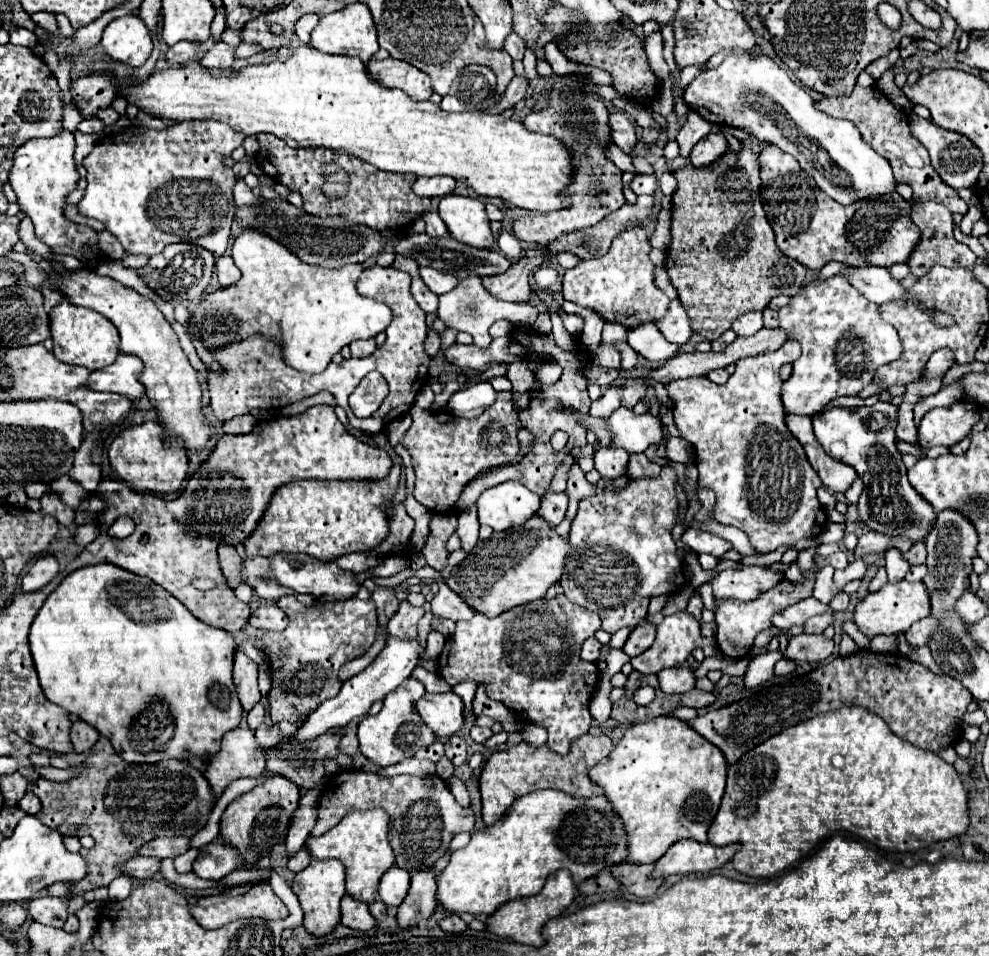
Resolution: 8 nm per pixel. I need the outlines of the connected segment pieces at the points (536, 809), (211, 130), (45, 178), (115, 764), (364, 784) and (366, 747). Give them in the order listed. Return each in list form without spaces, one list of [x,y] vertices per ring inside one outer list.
[[[536,790],[528,796],[518,798],[508,810],[510,814],[506,814],[500,822],[488,826],[486,832],[474,832],[470,844],[452,854],[448,866],[438,876],[436,890],[436,902],[444,910],[454,914],[492,916],[502,904],[510,900],[538,894],[546,878],[560,868],[568,868],[574,882],[580,884],[582,880],[596,876],[602,868],[618,864],[626,858],[624,828],[620,826],[620,818],[612,814],[612,806],[608,806],[608,800],[604,796],[578,800],[558,790]]]
[[[190,120],[164,130],[138,128],[138,132],[128,130],[108,136],[110,138],[100,140],[82,162],[88,170],[88,186],[78,204],[78,212],[102,222],[104,228],[124,246],[124,252],[162,252],[164,246],[172,242],[190,242],[222,256],[226,252],[230,224],[236,214],[232,198],[236,178],[232,168],[226,168],[220,158],[230,156],[232,150],[241,146],[244,134],[232,130],[224,122]]]
[[[62,130],[52,138],[28,140],[14,152],[14,166],[10,170],[10,184],[18,196],[20,208],[34,222],[36,238],[52,248],[56,254],[70,254],[78,258],[86,268],[96,268],[104,254],[100,254],[96,244],[96,232],[88,226],[74,224],[64,218],[66,194],[76,188],[78,172],[74,164],[74,134]]]
[[[102,736],[84,758],[84,764],[86,764],[84,772],[72,778],[70,782],[60,784],[46,778],[38,778],[32,788],[32,792],[42,800],[42,810],[36,814],[40,822],[58,830],[62,836],[72,836],[72,826],[74,826],[76,836],[92,836],[96,842],[94,848],[80,850],[80,854],[94,866],[96,874],[76,882],[72,894],[82,894],[96,886],[108,886],[114,878],[122,876],[122,864],[136,858],[140,846],[144,846],[152,838],[172,834],[172,832],[184,832],[184,836],[194,836],[198,830],[204,828],[214,808],[212,790],[206,778],[202,776],[200,770],[196,770],[188,762],[162,760],[156,764],[128,764],[114,752],[110,740]]]
[[[342,770],[328,778],[322,798],[320,814],[310,836],[320,836],[338,824],[338,818],[350,810],[380,806],[390,814],[390,846],[396,854],[396,866],[404,870],[420,870],[432,866],[450,846],[450,840],[460,832],[474,830],[474,810],[462,808],[450,794],[446,782],[438,776],[380,776],[364,770]]]
[[[406,678],[396,690],[392,690],[384,698],[384,706],[376,716],[366,716],[358,724],[358,740],[360,740],[360,752],[370,758],[372,762],[378,762],[380,766],[390,766],[396,762],[402,762],[404,758],[410,758],[416,754],[418,748],[430,746],[434,742],[432,730],[422,722],[416,700],[426,694],[424,684],[416,678]]]

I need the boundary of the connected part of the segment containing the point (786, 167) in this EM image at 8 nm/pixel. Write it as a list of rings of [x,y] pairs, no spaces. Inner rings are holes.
[[[766,146],[760,156],[762,188],[760,198],[766,218],[776,234],[778,248],[804,264],[806,268],[820,270],[824,264],[836,260],[850,266],[892,266],[908,262],[910,254],[920,242],[920,230],[910,220],[912,202],[904,200],[898,192],[888,192],[874,198],[856,200],[850,206],[840,206],[824,194],[816,182],[798,166],[796,158],[776,148]]]

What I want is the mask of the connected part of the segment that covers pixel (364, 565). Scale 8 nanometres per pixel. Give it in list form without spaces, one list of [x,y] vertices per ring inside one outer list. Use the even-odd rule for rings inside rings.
[[[344,554],[344,556],[340,556],[340,558],[336,558],[334,560],[336,562],[336,566],[340,566],[342,570],[352,570],[352,572],[364,572],[364,570],[368,570],[368,568],[372,568],[372,566],[378,566],[382,560],[380,558],[376,558],[376,556],[368,556],[368,554]]]

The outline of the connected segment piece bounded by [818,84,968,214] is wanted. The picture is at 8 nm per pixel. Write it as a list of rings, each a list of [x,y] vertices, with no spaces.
[[[856,84],[850,96],[830,96],[830,98],[824,98],[824,100],[818,102],[818,108],[822,112],[830,114],[830,116],[852,120],[860,128],[860,134],[866,138],[866,142],[870,142],[870,146],[880,156],[884,156],[890,162],[890,166],[894,170],[894,178],[898,182],[906,182],[906,184],[912,186],[914,202],[934,200],[934,202],[944,204],[952,214],[966,214],[968,212],[966,202],[946,182],[940,182],[940,176],[932,170],[928,152],[910,134],[908,116],[902,114],[880,90],[876,92],[874,88],[862,88],[862,86]]]

